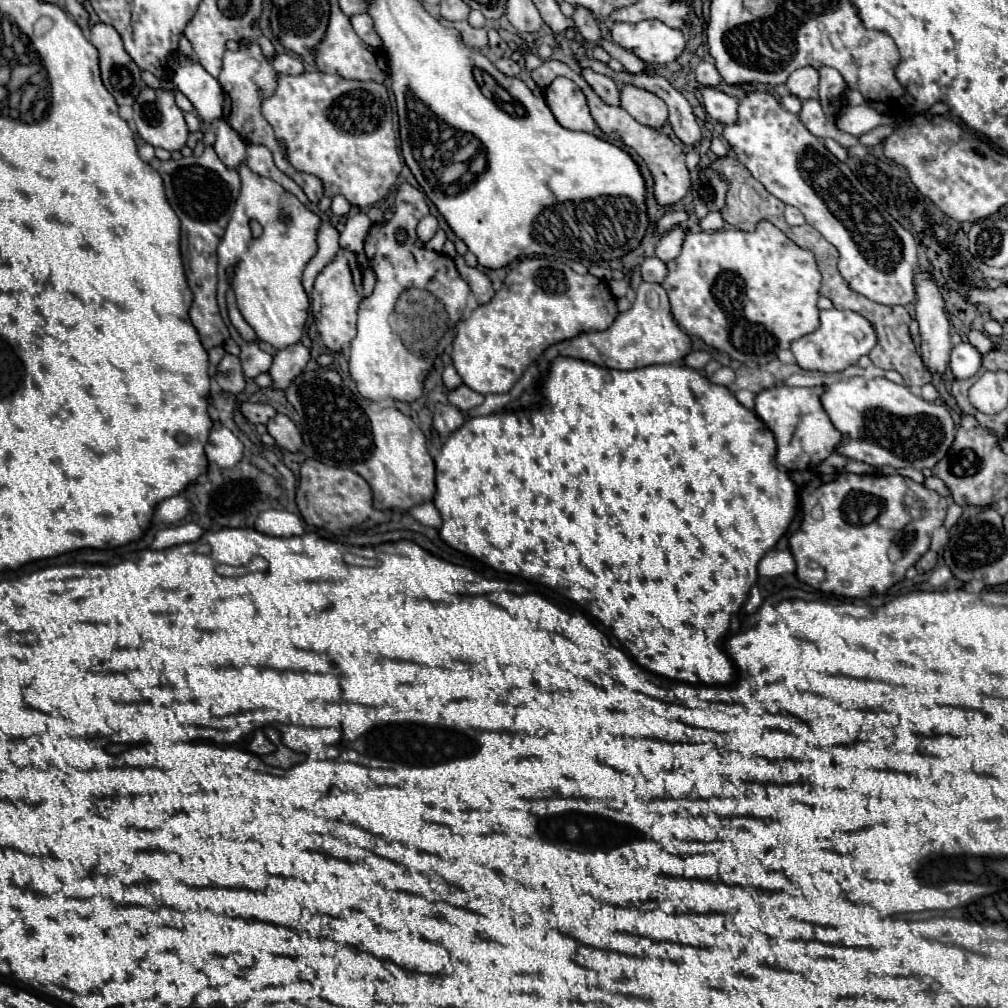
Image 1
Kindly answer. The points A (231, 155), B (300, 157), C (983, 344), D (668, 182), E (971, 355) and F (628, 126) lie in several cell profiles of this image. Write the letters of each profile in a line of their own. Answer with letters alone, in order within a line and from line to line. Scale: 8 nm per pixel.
A
B
C
D F
E

